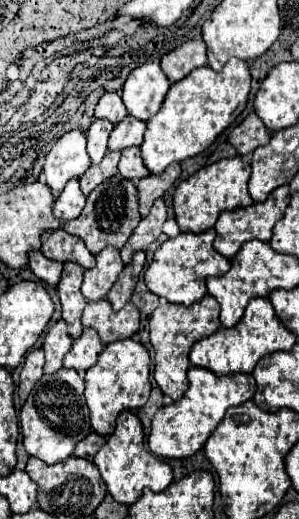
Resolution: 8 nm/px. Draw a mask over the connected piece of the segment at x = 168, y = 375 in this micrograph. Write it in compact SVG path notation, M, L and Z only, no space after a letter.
M205 294L203 300L191 306L179 306L179 304L165 302L151 314L149 328L151 328L151 344L155 350L153 376L159 388L163 390L163 394L171 396L173 400L179 400L189 388L187 370L189 370L191 346L203 336L209 336L219 328L219 302L211 294Z

